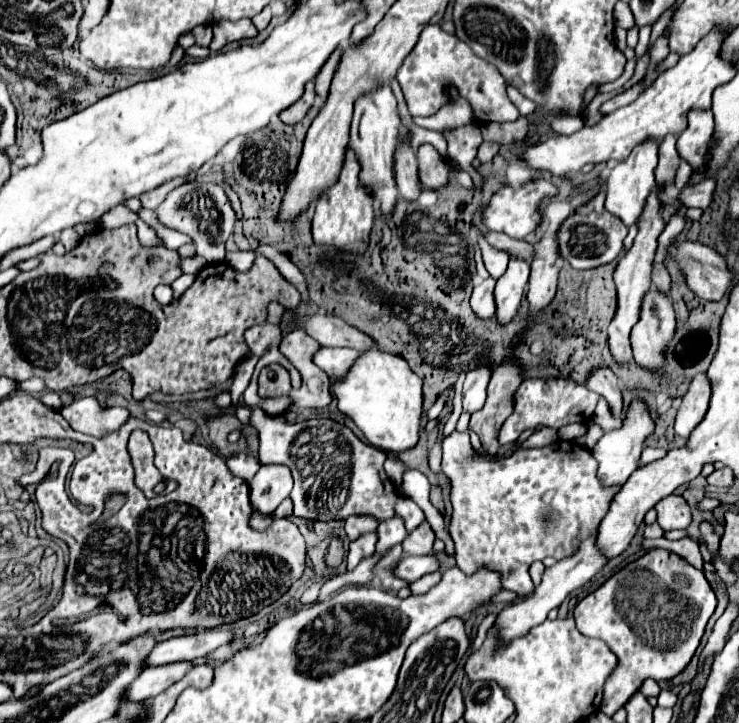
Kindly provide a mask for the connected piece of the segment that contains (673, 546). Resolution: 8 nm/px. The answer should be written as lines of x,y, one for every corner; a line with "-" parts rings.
683,537
679,541
665,541
665,539
651,539
651,541
643,541
641,547
645,551
655,549
655,547
663,547
675,555
679,555
681,559
685,559
687,563
691,563
695,569
703,571
703,559
701,559
701,551
699,551
699,543
693,541
691,537

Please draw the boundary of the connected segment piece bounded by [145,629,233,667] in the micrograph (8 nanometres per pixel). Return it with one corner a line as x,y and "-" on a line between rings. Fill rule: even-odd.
203,629
191,635
173,637
169,641
155,645
155,649
145,659
145,667
159,667
159,665
169,665
169,663
179,663
179,661
191,661
195,657
207,655
219,645
231,643
231,639
233,635
229,631
219,631
219,629

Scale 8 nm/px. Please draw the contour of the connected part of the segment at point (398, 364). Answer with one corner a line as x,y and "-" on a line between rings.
373,347
359,353
349,371
337,379
335,397
339,411
353,419
371,445
383,451
405,451
415,447
421,433
423,393
421,379
409,369
405,359

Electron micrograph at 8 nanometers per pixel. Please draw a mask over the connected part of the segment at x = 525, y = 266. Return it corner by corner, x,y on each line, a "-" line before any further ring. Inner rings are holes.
511,257
505,275
499,277
497,287
495,287
499,325
509,323
515,317
521,297
523,297
523,289
527,285
527,279
529,279
529,263
519,257

